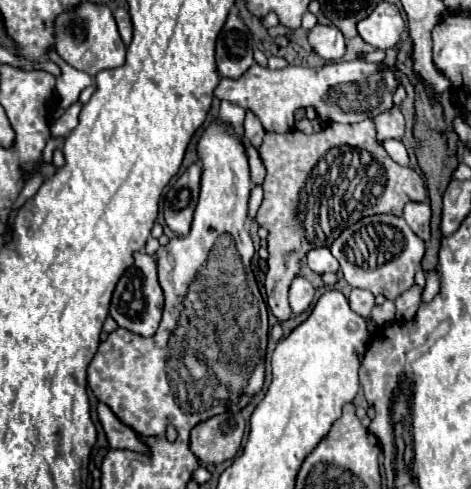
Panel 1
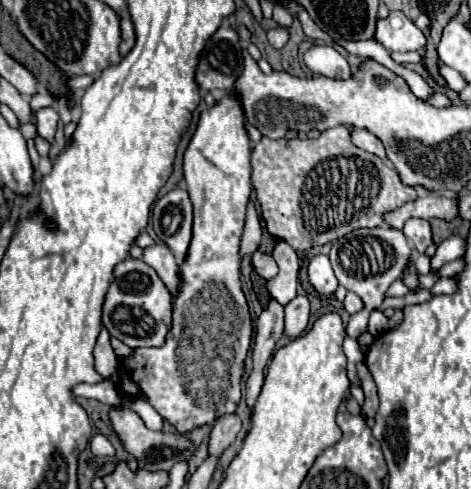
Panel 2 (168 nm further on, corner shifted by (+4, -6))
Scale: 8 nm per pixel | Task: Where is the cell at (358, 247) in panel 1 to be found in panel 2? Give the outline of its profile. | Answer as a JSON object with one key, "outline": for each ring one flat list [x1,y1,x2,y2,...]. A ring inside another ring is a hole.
{"outline":[[360,228,332,242,330,262,338,282,346,290,358,294,368,310,376,310,382,306,390,284,396,278,402,278,402,274,408,270,408,264,412,264,412,248,398,228]]}

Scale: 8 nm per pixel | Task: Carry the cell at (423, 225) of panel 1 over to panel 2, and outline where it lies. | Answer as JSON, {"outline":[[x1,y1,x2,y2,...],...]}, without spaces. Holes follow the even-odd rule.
{"outline":[[410,218,404,224,404,236,416,246,418,252,424,252,432,244,432,230,430,222,422,218]]}

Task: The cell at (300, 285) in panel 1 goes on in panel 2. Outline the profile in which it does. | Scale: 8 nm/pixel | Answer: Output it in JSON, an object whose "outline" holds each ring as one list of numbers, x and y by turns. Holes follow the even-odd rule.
{"outline":[[296,296,290,300,286,306,286,328,284,332,288,336,300,336,306,326,308,326,308,316,310,316,310,302,306,296]]}

